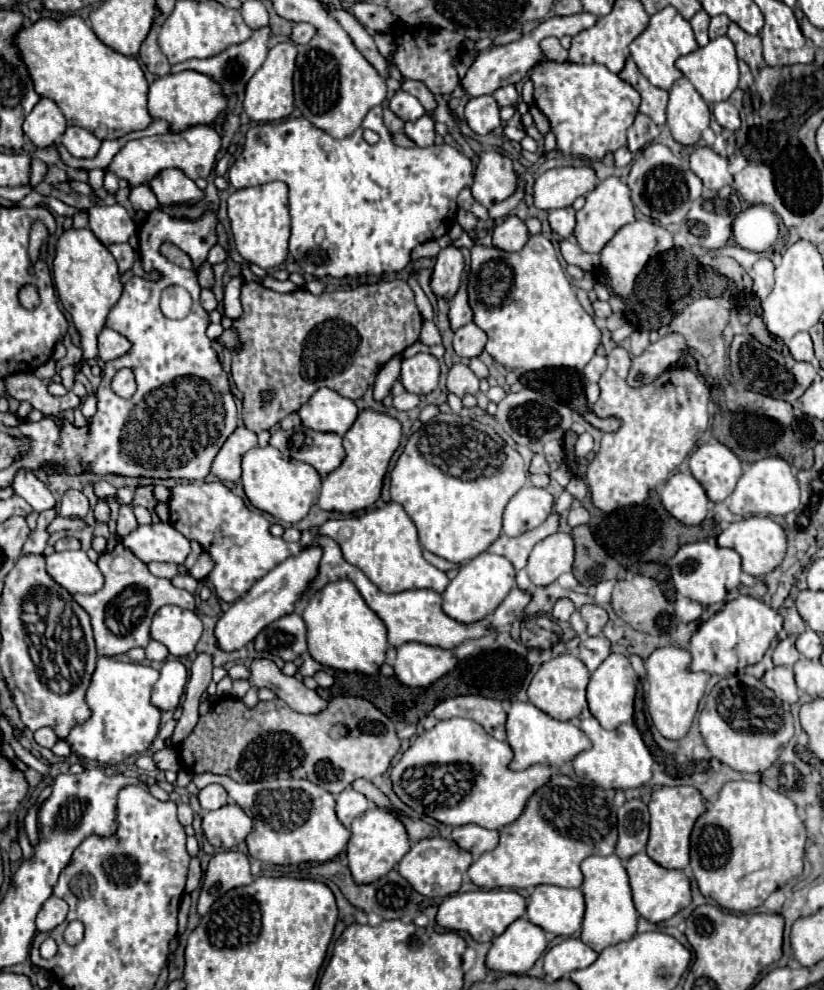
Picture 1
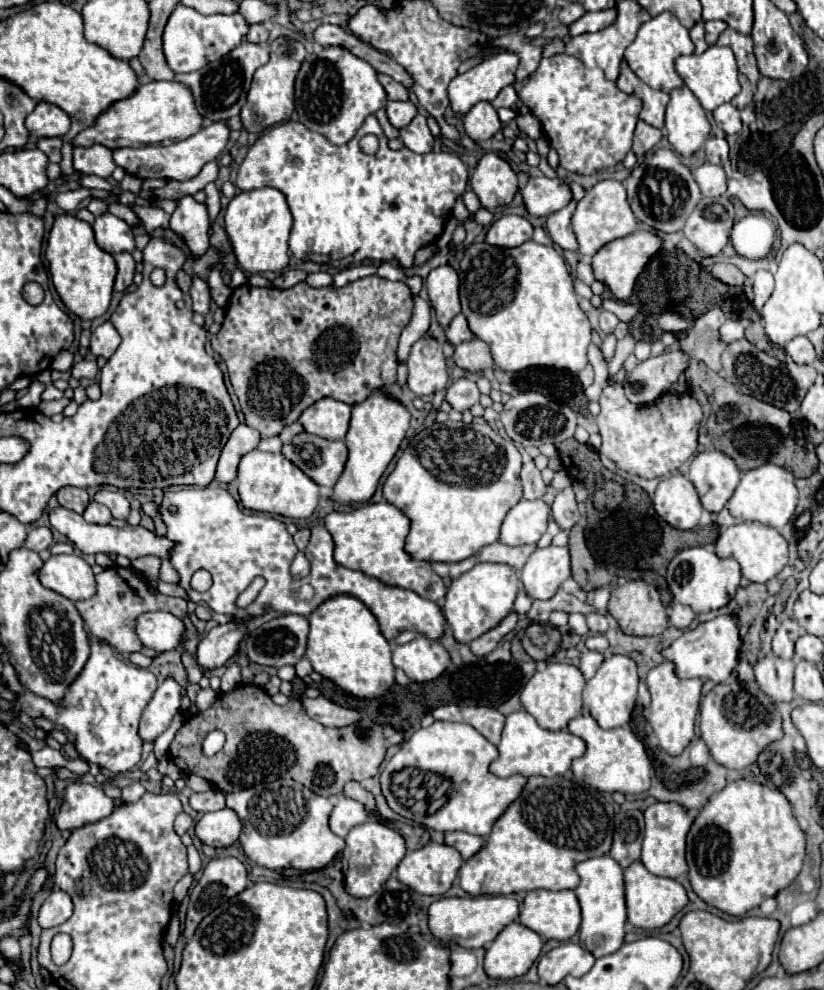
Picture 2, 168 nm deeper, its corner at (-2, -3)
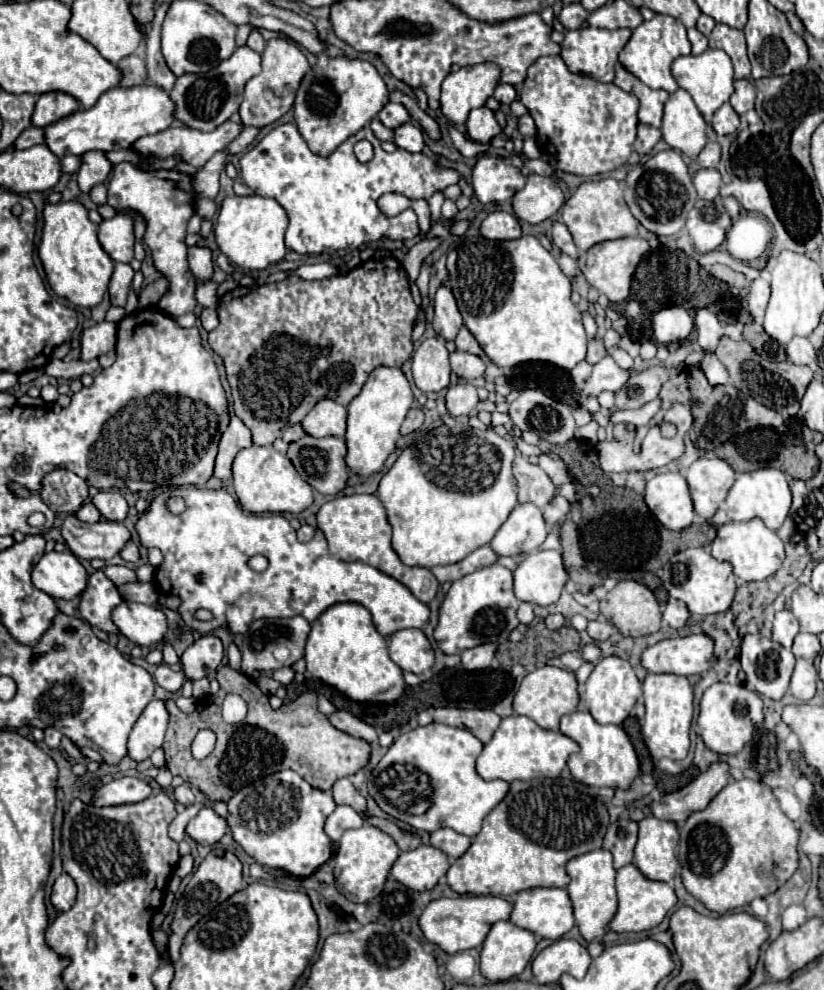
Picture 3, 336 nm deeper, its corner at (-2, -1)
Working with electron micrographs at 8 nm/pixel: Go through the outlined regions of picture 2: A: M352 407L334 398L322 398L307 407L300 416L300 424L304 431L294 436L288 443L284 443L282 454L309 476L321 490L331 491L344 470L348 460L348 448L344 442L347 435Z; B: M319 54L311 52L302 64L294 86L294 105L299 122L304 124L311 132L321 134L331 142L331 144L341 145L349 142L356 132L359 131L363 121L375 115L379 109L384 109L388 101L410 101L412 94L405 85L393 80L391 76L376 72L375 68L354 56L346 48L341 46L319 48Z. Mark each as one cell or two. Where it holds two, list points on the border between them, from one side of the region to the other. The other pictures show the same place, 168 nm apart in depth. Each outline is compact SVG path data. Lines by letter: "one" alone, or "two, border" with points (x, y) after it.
A: two, border (304, 431), (327, 439), (340, 439), (343, 441)
B: two, border (378, 73), (378, 81), (384, 89), (388, 100)

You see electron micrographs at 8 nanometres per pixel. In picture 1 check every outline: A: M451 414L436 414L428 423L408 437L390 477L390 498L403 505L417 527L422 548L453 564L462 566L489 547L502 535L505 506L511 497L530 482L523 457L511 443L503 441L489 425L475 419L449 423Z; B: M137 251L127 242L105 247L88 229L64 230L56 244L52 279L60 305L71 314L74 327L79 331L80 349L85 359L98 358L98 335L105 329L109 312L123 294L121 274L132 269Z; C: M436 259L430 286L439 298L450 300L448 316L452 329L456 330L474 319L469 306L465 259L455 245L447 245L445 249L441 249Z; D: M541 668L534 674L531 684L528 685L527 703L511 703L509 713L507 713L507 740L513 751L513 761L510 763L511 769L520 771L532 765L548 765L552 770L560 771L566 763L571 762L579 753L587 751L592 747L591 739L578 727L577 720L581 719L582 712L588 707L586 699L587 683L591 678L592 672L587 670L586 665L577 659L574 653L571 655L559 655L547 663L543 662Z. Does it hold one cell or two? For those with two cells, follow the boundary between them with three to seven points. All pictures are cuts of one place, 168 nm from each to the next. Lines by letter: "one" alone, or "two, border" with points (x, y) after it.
A: one
B: two, border (108, 247), (116, 261), (120, 274)
C: two, border (465, 276), (451, 297), (451, 300)
D: two, border (529, 702), (532, 702), (554, 718), (559, 720), (573, 719), (576, 721)

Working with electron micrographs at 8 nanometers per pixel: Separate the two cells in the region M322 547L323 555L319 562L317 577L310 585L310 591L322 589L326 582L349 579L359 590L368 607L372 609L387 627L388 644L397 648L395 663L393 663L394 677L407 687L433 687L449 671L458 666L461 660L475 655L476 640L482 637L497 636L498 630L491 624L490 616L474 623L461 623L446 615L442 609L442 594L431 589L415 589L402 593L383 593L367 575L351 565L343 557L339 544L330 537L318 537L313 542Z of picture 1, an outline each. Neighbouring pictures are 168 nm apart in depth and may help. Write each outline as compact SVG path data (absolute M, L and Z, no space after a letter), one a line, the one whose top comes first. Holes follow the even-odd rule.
M323 536L318 537L313 543L315 546L322 547L323 555L319 562L317 577L313 580L313 584L310 585L310 591L322 589L326 582L349 579L357 587L359 594L368 607L385 623L390 647L398 648L405 643L416 642L439 647L440 649L455 649L464 642L479 640L486 635L498 635L499 631L491 624L490 616L474 621L474 623L461 623L446 615L442 609L442 594L431 589L415 589L391 594L383 593L368 579L361 569L345 560L341 547L336 541Z
M409 642L397 648L395 663L393 663L394 677L407 687L433 687L449 671L458 666L461 660L475 655L477 642L464 642L455 649L440 649L423 645L423 643Z

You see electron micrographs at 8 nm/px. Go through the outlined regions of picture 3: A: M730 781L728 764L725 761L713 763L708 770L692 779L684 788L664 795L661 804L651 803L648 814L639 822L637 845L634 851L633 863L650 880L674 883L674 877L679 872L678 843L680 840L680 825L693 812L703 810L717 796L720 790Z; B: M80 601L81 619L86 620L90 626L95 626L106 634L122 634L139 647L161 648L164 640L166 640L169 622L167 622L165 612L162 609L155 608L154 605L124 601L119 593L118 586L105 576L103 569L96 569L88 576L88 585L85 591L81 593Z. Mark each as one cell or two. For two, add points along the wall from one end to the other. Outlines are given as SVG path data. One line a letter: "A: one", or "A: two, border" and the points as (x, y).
A: two, border (648, 812), (659, 818), (669, 819), (680, 824)
B: two, border (124, 601), (111, 614), (112, 622), (120, 633)

